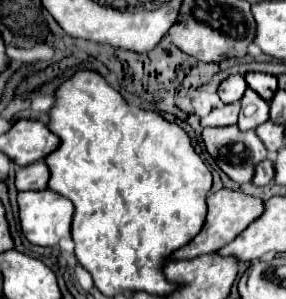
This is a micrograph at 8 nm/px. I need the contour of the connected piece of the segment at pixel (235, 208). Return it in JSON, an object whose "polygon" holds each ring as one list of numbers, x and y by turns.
{"polygon":[[221,188,219,192,209,194,207,196,207,218,205,218,201,232,189,244,185,244,183,248,173,252,169,256,169,260,191,260,191,258,197,258,203,254,217,252,225,244,229,244,235,236,239,236,239,232,243,232,243,228,247,228,251,224,251,220,255,220,259,216,259,212,263,212,263,202,255,196,247,196,243,192,235,192,229,188]]}

